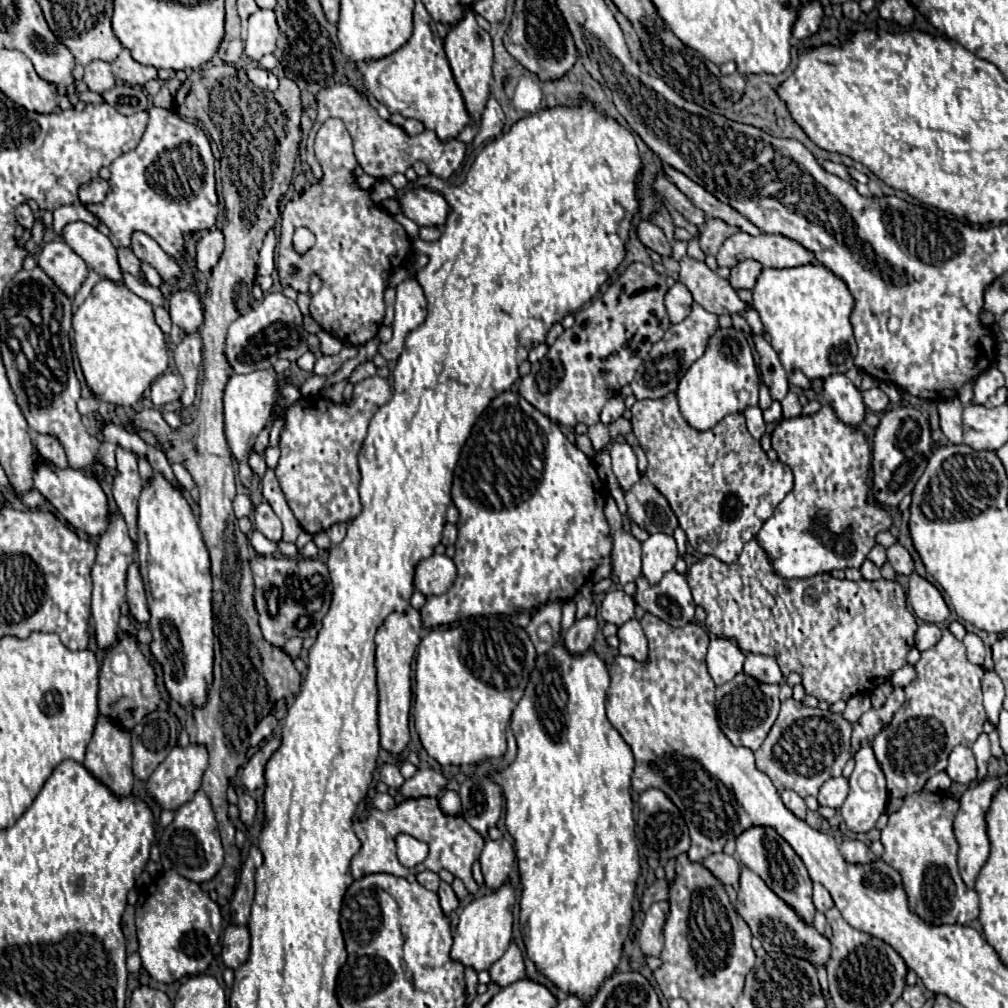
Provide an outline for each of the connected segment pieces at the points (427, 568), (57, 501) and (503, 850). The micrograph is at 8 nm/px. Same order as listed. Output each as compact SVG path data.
M432 555L416 565L414 589L428 595L440 595L456 581L456 565L446 555Z
M40 463L34 473L34 487L58 509L58 513L64 515L64 519L78 531L90 535L90 537L100 537L108 529L108 499L100 487L100 483L86 475L84 471L72 471L68 469L58 469L52 467L50 463Z
M486 839L486 845L480 855L480 867L484 875L484 883L488 889L498 889L506 883L514 865L514 847L508 839L492 841Z

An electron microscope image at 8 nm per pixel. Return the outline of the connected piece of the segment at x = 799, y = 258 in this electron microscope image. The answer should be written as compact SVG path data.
M740 231L724 241L716 255L716 261L720 267L734 267L744 259L754 259L764 267L776 269L800 267L808 263L818 265L814 253L802 247L798 241L792 241L784 235L766 235L766 233L752 237Z

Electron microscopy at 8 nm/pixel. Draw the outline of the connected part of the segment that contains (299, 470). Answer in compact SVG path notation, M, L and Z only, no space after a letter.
M374 375L374 377L368 377L360 383L356 383L350 403L334 405L320 395L310 395L310 397L302 397L286 411L286 417L284 417L286 425L280 435L282 457L276 467L276 477L280 481L280 487L286 495L286 501L290 505L294 517L298 519L302 529L306 529L308 533L314 535L314 533L326 531L334 523L352 521L352 519L356 519L356 515L362 513L362 503L360 503L360 495L358 495L358 487L360 487L358 451L366 437L366 429L368 429L372 415L378 411L378 407L388 403L388 399L392 399L390 383L386 379Z

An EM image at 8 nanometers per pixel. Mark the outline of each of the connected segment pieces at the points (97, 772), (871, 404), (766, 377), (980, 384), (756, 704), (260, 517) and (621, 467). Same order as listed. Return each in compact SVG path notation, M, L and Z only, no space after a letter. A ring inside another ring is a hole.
M100 717L94 729L94 737L86 749L86 761L84 767L100 781L104 783L116 797L128 797L134 787L134 775L132 775L132 749L130 749L130 733L118 727L116 723L108 721L106 717Z
M874 387L874 389L868 389L862 392L863 401L866 409L878 413L878 411L884 411L888 407L888 397L884 395L882 389Z
M754 335L754 345L756 345L756 351L760 355L762 381L770 389L772 399L782 401L786 397L786 393L788 393L788 371L784 371L776 351L772 349L772 345L764 337Z
M988 369L984 371L976 381L974 381L974 401L972 403L986 403L990 395L996 393L998 387L1004 387L1004 375L998 369Z
M738 673L732 681L716 687L718 723L720 723L720 729L724 731L724 735L734 745L742 745L742 747L756 751L764 743L770 727L774 725L774 721L778 717L778 709L780 709L778 691L780 691L778 685L760 683L744 673Z
M260 503L254 509L254 529L264 533L272 541L282 539L282 521L278 519L278 515L272 511L268 503Z
M614 441L610 445L610 457L612 457L612 471L618 479L620 489L626 493L632 489L632 485L640 479L638 467L636 467L636 455L628 443Z

